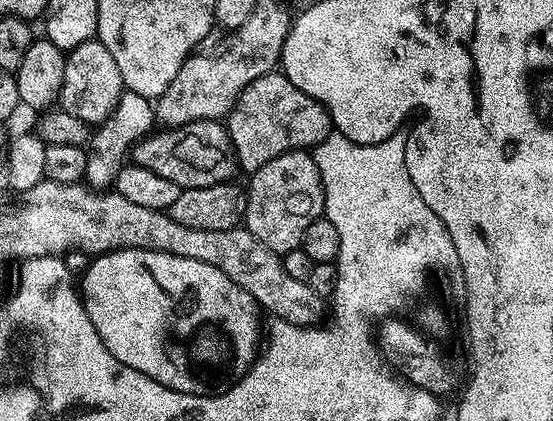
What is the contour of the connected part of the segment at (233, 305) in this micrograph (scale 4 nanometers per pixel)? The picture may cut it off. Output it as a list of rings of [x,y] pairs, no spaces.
[[[118,249],[112,253],[98,254],[90,262],[86,270],[81,273],[81,300],[93,327],[97,327],[97,335],[109,347],[109,351],[125,367],[133,367],[133,371],[141,371],[141,375],[149,375],[157,383],[169,387],[173,391],[191,393],[194,396],[206,397],[222,393],[228,386],[232,386],[242,375],[247,372],[257,356],[260,348],[259,341],[259,313],[260,306],[256,305],[251,296],[244,291],[229,275],[217,271],[217,267],[209,267],[209,263],[201,263],[201,259],[185,259],[181,255],[169,255],[152,249]]]

